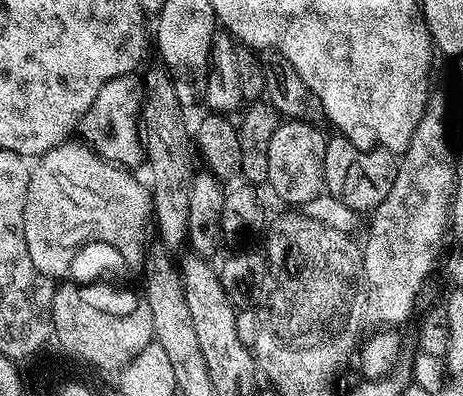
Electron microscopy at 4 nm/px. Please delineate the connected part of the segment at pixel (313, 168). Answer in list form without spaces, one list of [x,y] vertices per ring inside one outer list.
[[[296,119],[280,122],[279,128],[269,140],[269,173],[266,186],[275,190],[279,199],[302,205],[313,197],[324,194],[325,149],[328,136],[318,131],[315,123],[302,123]]]

